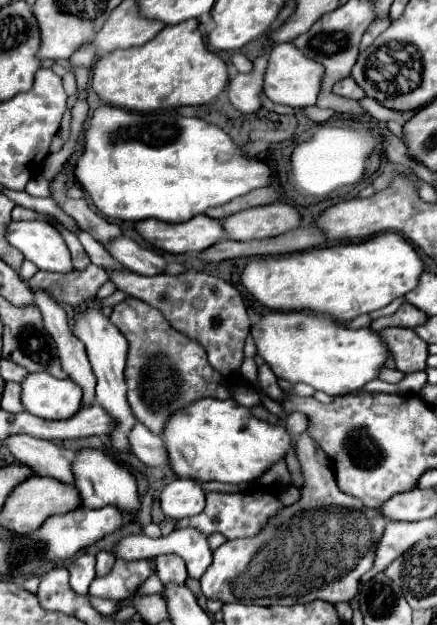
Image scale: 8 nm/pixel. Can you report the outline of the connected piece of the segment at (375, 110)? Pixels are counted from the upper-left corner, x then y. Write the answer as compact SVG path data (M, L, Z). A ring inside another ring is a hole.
M364 99L364 101L360 101L360 105L362 105L374 119L378 119L378 121L390 121L390 119L394 119L394 121L398 121L400 125L404 125L404 117L402 117L402 113L390 111L390 109L382 107L382 105L376 103L376 101L368 101L368 99Z

